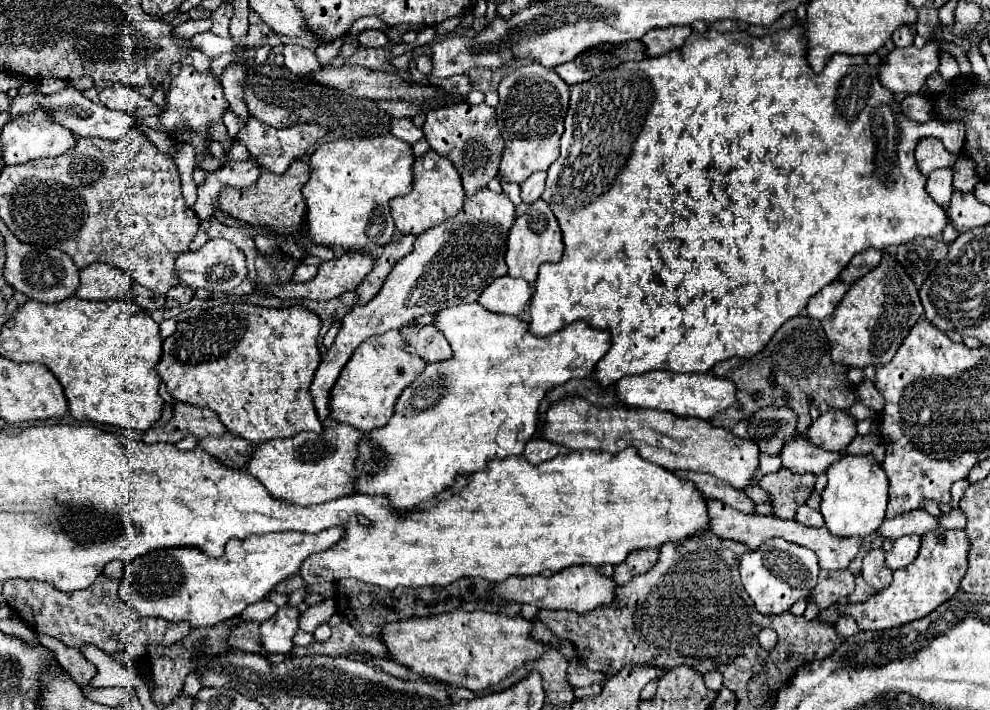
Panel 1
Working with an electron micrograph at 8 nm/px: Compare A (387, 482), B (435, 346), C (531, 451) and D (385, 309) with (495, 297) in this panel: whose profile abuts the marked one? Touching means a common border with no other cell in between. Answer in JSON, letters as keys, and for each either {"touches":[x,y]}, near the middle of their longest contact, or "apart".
{"A":{"touches":[494,311]},"B":"apart","C":"apart","D":{"touches":[489,284]}}

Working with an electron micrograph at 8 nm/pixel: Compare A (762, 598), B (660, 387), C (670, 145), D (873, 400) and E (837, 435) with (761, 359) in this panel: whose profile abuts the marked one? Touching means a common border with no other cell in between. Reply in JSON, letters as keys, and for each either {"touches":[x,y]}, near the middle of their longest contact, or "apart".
{"A":"apart","B":{"touches":[735,391]},"C":{"touches":[760,349]},"D":{"touches":[856,395]},"E":{"touches":[839,408]}}

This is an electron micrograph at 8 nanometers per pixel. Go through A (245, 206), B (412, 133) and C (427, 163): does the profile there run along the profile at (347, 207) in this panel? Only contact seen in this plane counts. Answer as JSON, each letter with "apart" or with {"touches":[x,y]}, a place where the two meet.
{"A":{"touches":[305,201]},"B":{"touches":[400,138]},"C":{"touches":[402,195]}}

